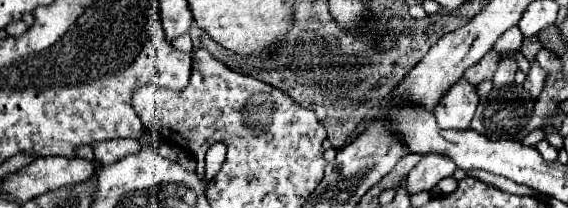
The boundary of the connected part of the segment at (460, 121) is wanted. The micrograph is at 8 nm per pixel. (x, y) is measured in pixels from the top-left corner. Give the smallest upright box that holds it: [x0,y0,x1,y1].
[435,79,479,129]

